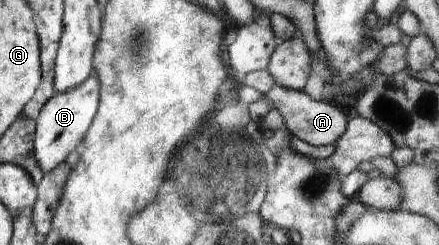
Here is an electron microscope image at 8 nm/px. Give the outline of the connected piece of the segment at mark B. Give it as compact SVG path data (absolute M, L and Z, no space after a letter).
M93 72L85 83L66 93L56 92L56 95L46 102L40 116L35 120L37 130L34 134L34 153L43 172L50 173L65 162L71 150L75 150L75 146L81 142L81 138L94 121L99 99L100 84Z

